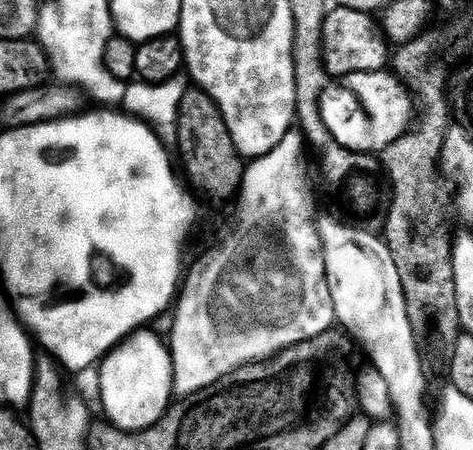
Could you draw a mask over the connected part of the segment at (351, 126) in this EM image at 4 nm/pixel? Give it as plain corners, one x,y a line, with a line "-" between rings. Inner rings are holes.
392,72
352,73
344,78
343,84
330,84
320,99
319,117
325,125
332,140
338,146
354,150
362,155
373,155
373,145
383,145
389,137
399,140
402,137
401,125
405,124
405,113
401,113
401,105
405,105
405,96
409,89
401,93
405,85

